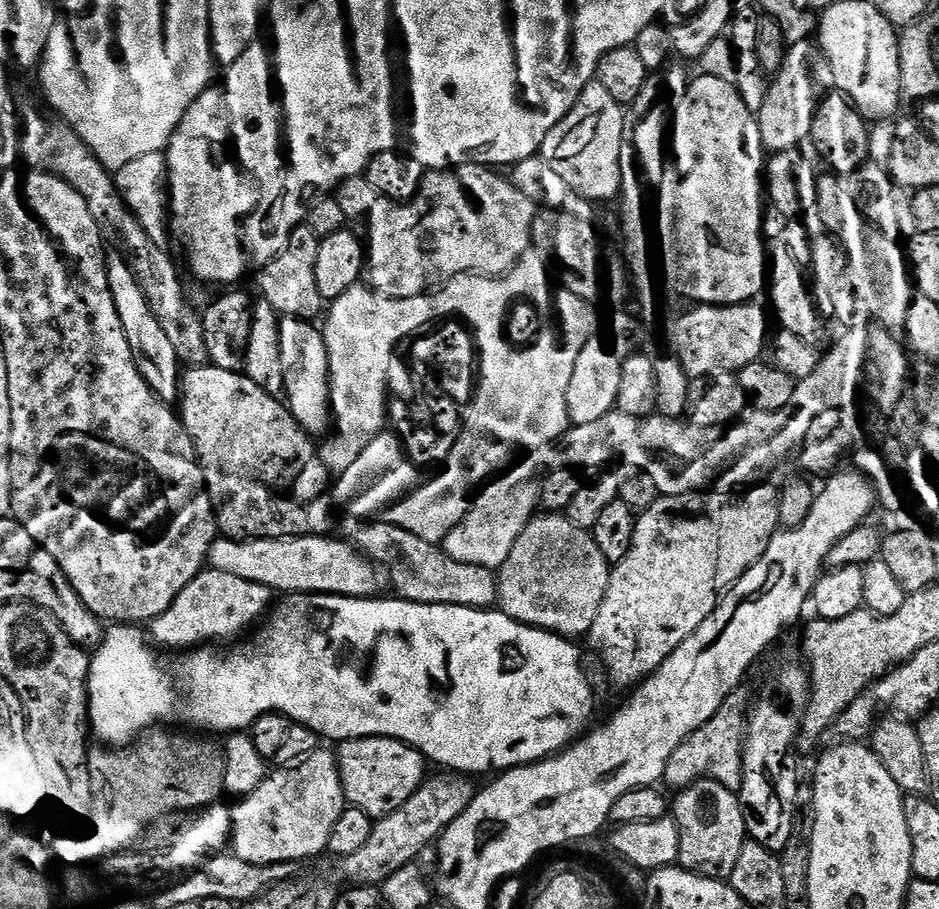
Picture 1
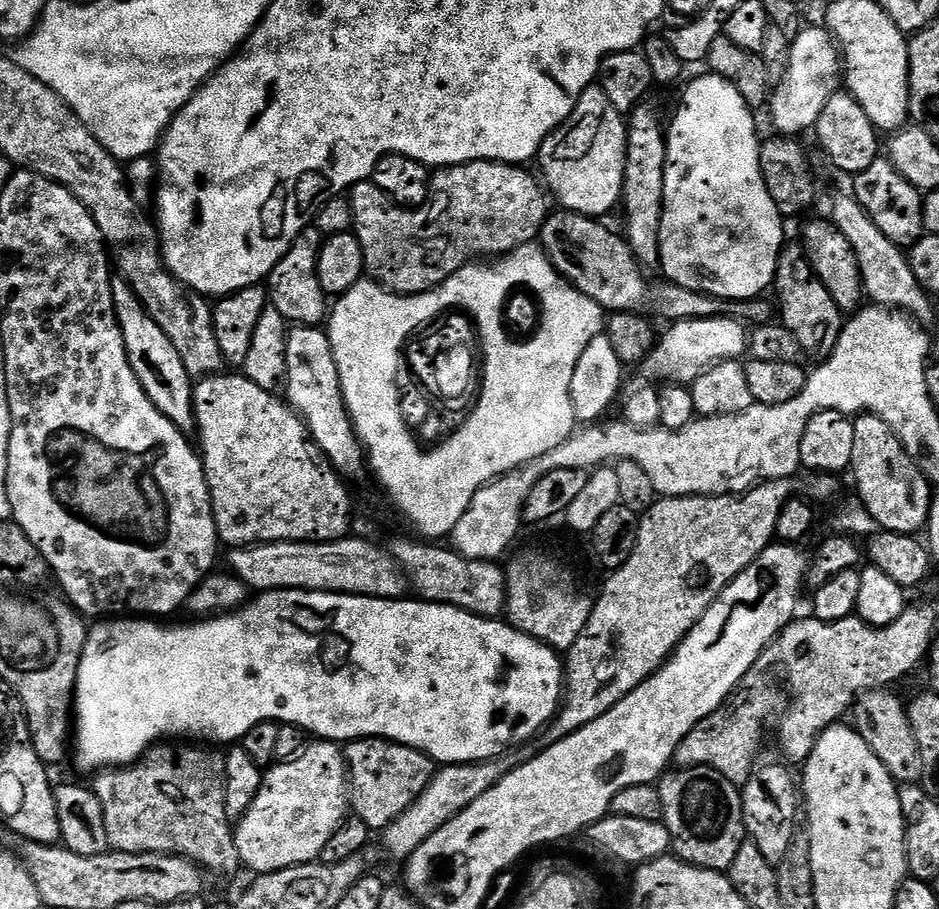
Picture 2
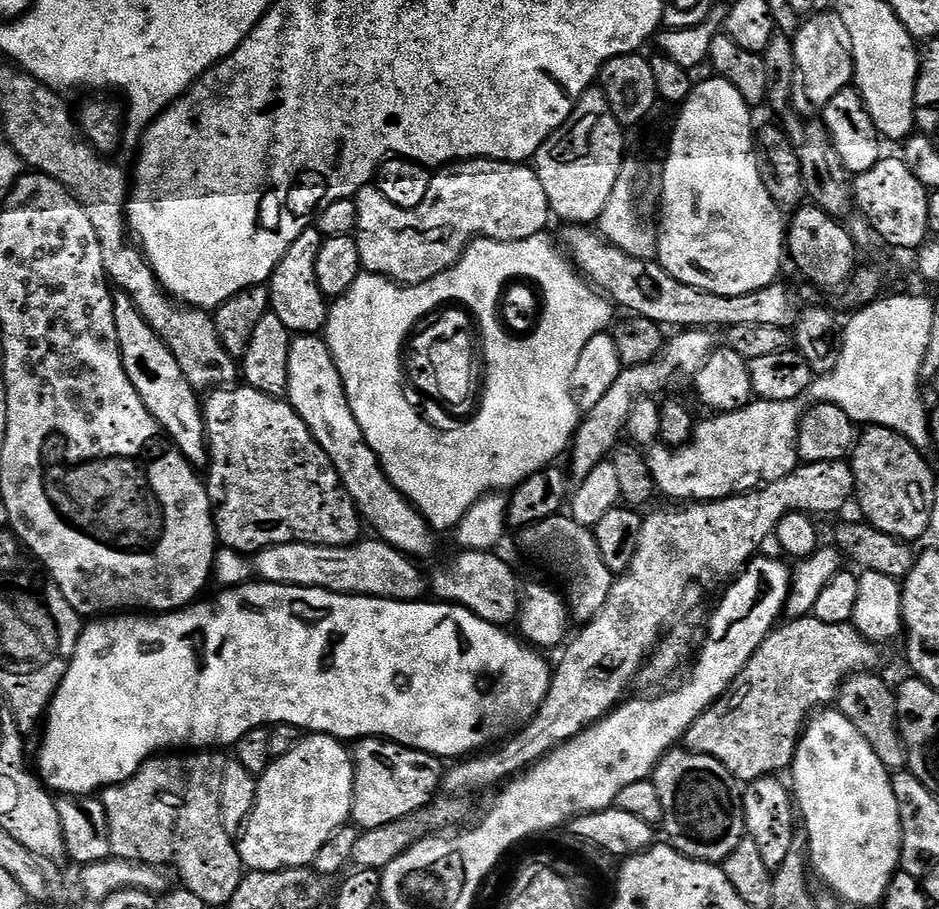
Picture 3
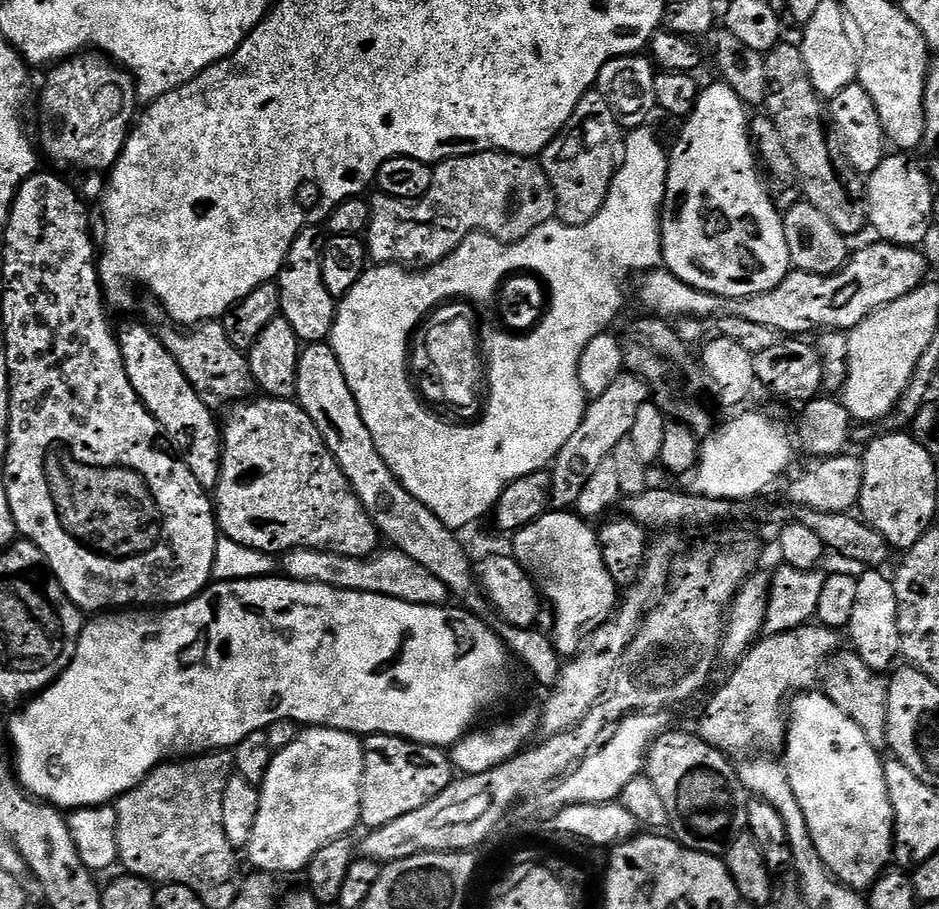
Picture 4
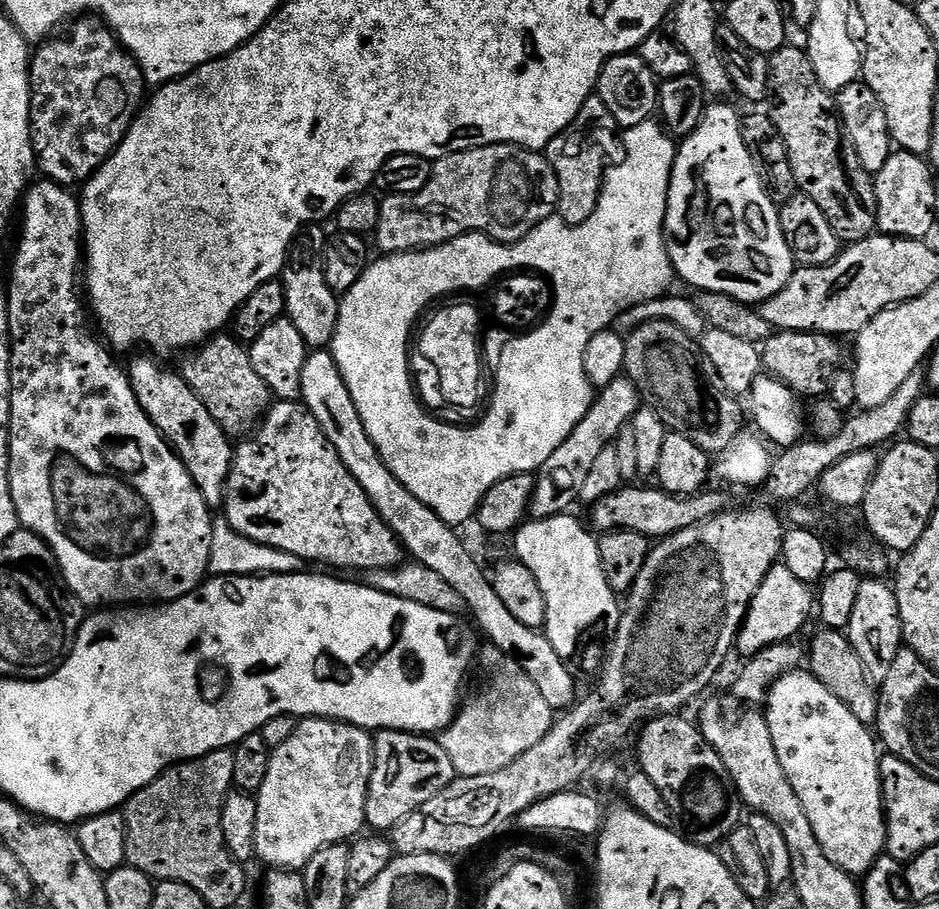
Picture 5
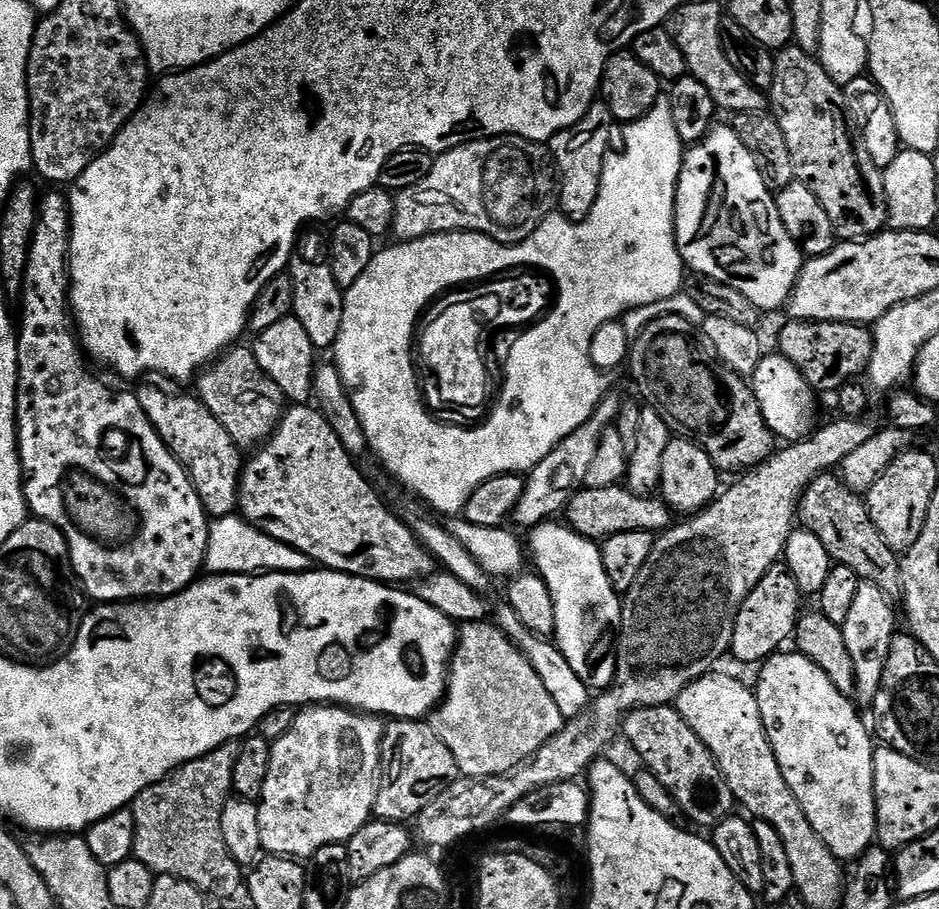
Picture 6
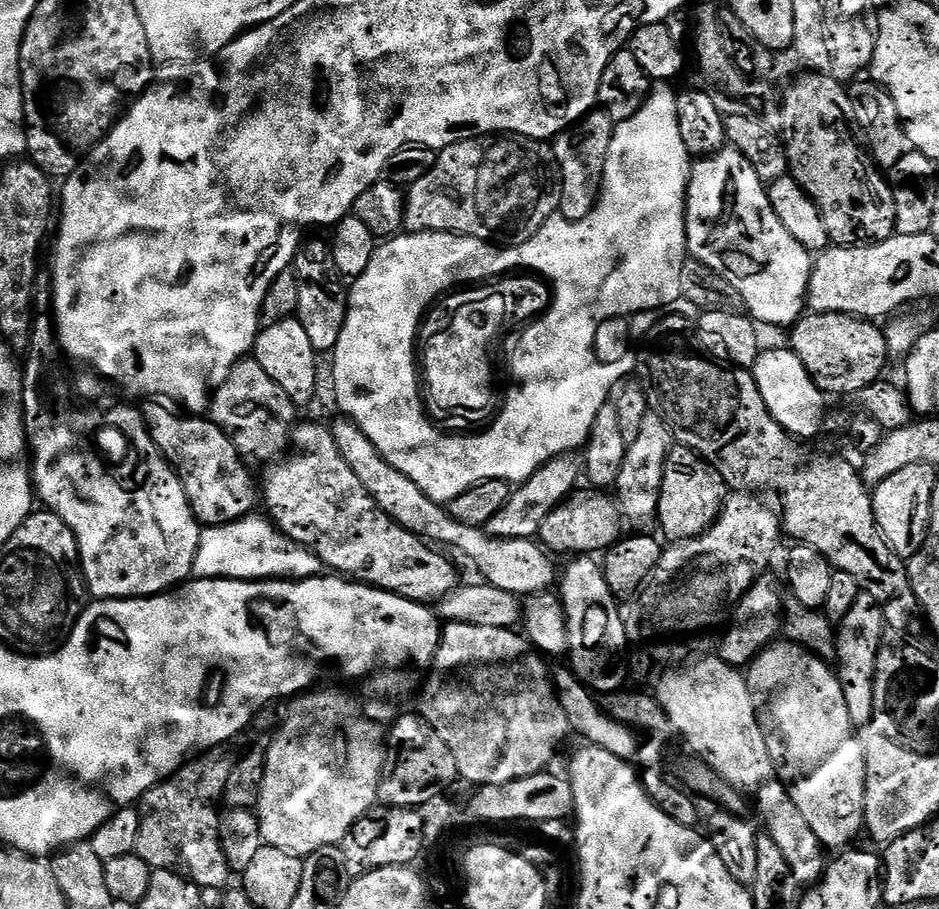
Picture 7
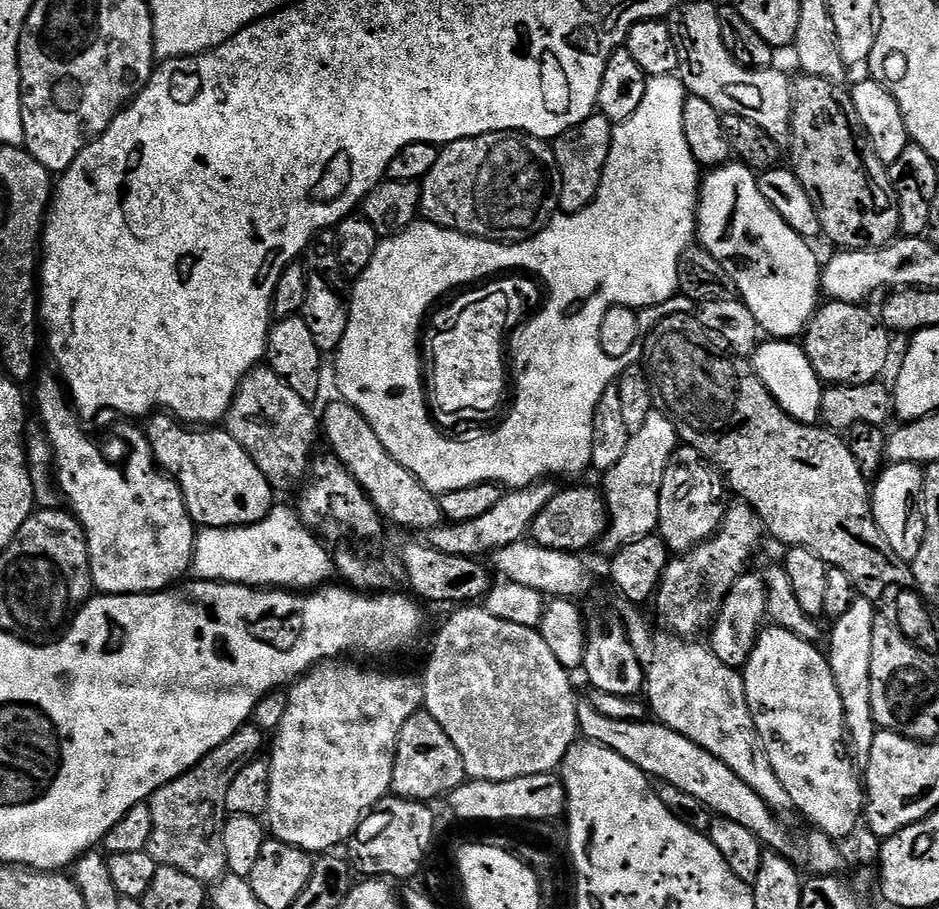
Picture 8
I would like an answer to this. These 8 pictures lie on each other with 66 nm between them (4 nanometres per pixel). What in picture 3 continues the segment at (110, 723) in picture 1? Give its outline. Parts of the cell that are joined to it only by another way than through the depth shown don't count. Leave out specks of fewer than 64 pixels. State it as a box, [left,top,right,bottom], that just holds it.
[38,582,553,796]

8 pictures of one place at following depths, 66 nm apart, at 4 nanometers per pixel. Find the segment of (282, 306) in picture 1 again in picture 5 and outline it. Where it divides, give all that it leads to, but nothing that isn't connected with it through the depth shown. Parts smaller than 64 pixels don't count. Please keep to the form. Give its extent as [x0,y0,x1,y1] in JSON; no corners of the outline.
[282,226,341,350]

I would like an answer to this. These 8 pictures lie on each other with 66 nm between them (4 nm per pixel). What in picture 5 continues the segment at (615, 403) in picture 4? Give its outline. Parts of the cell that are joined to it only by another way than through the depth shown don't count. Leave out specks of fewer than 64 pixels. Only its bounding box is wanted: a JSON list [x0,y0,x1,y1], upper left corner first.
[531,374,641,520]

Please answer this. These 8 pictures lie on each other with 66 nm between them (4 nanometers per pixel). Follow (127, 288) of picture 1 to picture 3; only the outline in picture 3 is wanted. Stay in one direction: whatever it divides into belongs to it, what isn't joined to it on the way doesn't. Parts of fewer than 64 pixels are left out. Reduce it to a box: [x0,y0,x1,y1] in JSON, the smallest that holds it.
[112,291,210,469]

